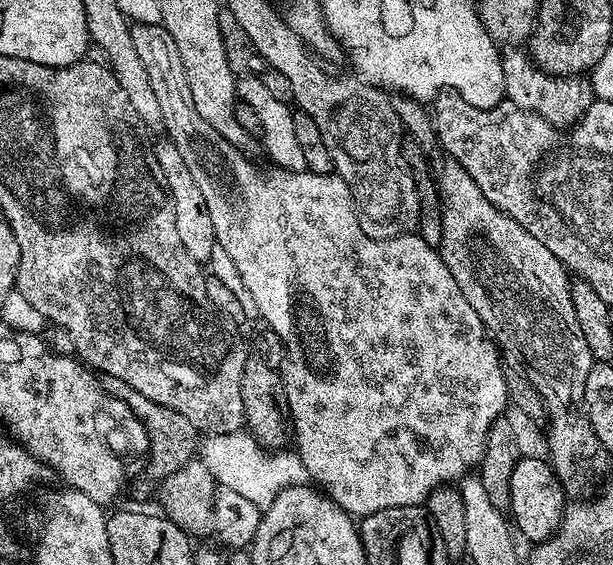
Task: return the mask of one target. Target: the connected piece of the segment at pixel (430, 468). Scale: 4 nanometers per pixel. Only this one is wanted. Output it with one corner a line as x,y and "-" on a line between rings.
135,24
131,27
132,39
134,40
134,48
138,51
138,57
142,60
143,67
146,68
146,76
150,78
150,88
154,88
154,96
158,96
158,105
162,108
162,120
164,121
163,129
168,130
167,137
176,145
178,152
182,152
182,160
186,160
186,168
190,168
190,173
194,175
194,181
198,183
198,188
202,188
202,196
206,200
206,208
210,212
210,224
214,224
214,232
219,249
224,250
227,255
234,260
234,265
238,268
238,273
242,276
242,281
246,288
249,289
250,295
254,298
257,305
257,312
261,319
265,318
268,321
267,329
273,334
277,334
284,345
284,357
286,359
282,367
282,377
284,379
284,391
286,392
286,400
288,401
288,412
290,415
290,426
294,431
294,446
298,451
302,464
306,468
309,479
323,493
327,494
333,502
337,502
347,514
353,516
363,516
365,514
373,514
374,512
382,512
382,508
398,508
399,506
419,506
427,503
428,498
439,486
446,486
455,483
457,480
465,477
471,468
479,467
482,456
484,455
484,445
488,439
490,428
496,422
496,419
505,413
504,409
510,406
510,395
508,393
508,385
504,379
505,363
500,362
502,359
501,351
498,349
493,337
489,334
484,322
478,316
478,312
474,312
474,308
470,308
470,304
466,300
466,296
462,296
462,288
458,288
458,284
454,280
454,276
450,272
450,268
446,268
444,259
440,256
440,251
435,246
426,244
426,240
420,238
419,233
409,232
407,234
398,234
394,238
385,238
383,236
375,236
371,238
362,225
361,215
358,213
356,204
352,200
352,193
348,187
348,183
343,182
339,174
333,172
331,174
314,174
308,170
303,170
297,174
292,174
288,170
279,168
267,168
268,170
259,170
252,162
247,162
244,158
232,158
238,154
237,147
229,146
227,142
221,140
215,130
211,130
202,120
202,116
198,116
198,112
192,103
192,97
188,91
188,81
186,80
186,72
182,68
182,56
178,56
178,44
174,44
174,36
168,34
168,30
161,24

